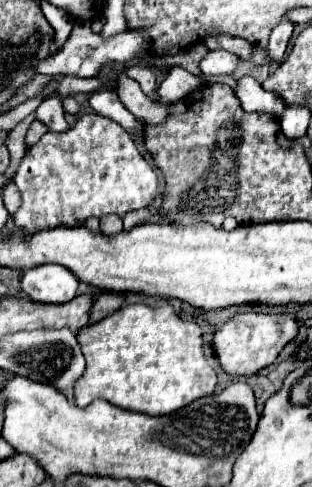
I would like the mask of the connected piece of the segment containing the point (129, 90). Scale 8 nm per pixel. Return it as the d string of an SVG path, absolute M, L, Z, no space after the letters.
M116 72L118 78L118 98L120 102L136 116L140 118L144 124L158 124L164 120L164 116L168 114L168 106L160 104L156 100L150 100L138 82L134 82L132 78L128 78L122 72Z

